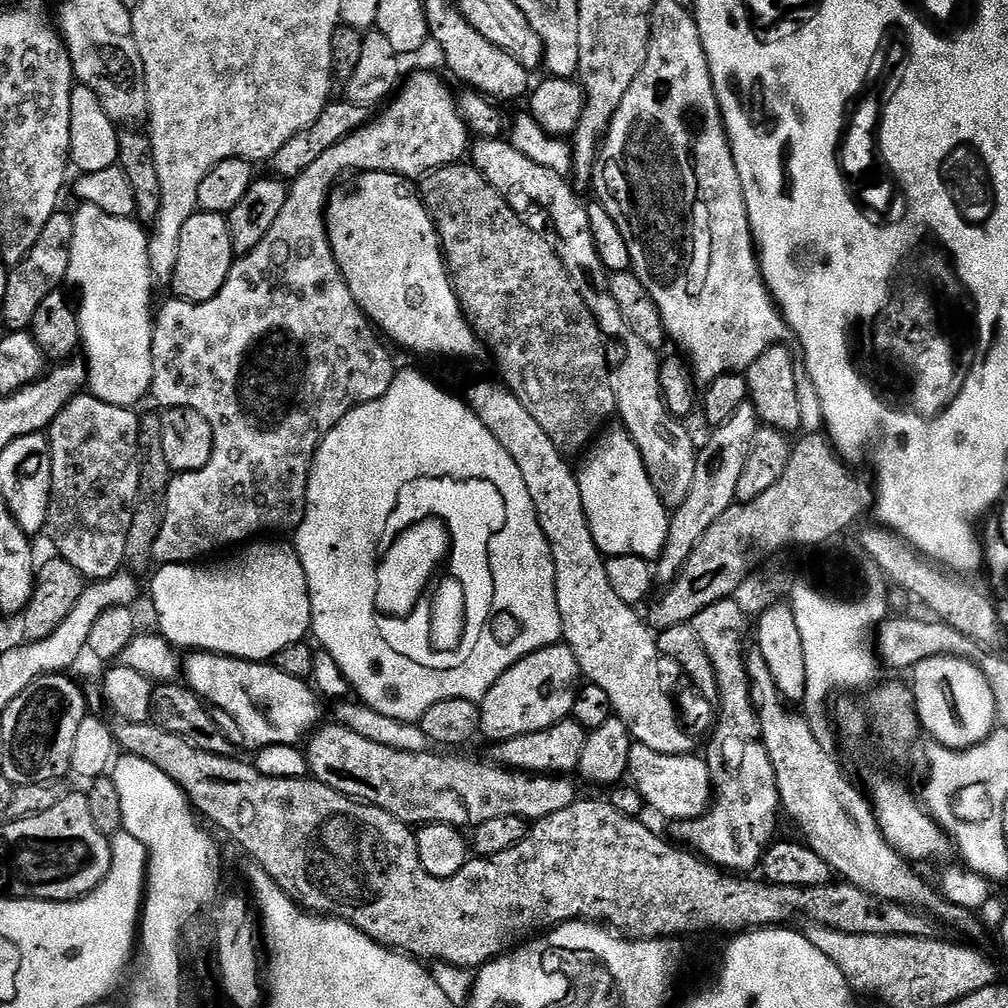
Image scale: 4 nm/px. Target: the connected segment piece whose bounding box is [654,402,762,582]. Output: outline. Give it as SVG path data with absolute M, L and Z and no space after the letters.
M751 402L738 406L738 410L730 418L730 422L722 422L722 426L711 429L707 434L708 441L696 454L696 465L694 466L694 482L690 485L690 494L686 494L686 502L682 502L680 507L671 513L668 521L668 537L666 546L658 557L658 563L654 571L657 581L671 582L676 579L676 575L684 569L684 563L690 558L694 546L702 540L702 534L730 510L730 506L737 503L736 491L738 490L738 478L742 478L742 470L746 466L746 458L750 454L750 442L754 442L754 434L761 428L760 415L756 412L756 407Z

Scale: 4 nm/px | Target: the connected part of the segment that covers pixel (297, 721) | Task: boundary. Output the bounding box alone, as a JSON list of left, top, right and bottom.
[182,650,322,750]

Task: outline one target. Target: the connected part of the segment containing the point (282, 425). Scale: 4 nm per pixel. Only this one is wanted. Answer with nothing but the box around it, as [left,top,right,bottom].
[151,72,470,565]

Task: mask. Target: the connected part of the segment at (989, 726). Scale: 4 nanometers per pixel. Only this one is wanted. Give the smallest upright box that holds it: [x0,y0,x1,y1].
[910,654,998,748]

